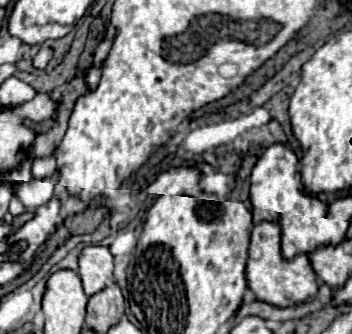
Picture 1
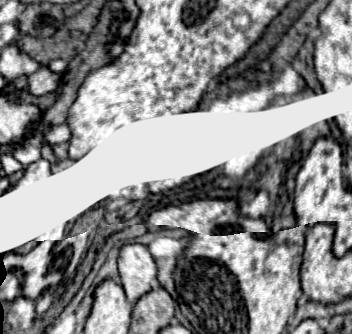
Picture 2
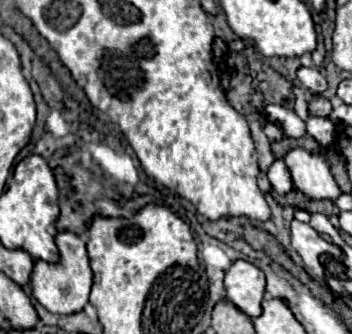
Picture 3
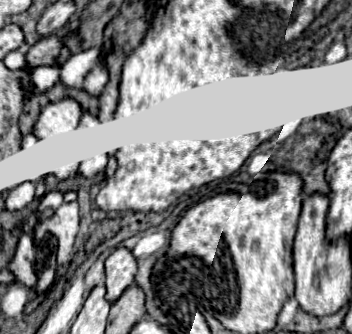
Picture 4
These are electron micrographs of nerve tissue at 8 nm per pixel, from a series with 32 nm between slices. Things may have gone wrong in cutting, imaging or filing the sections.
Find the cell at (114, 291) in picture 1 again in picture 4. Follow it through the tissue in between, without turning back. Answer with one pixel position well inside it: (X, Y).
(123, 311)

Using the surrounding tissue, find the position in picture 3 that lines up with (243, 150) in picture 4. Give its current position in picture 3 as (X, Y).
(144, 148)

